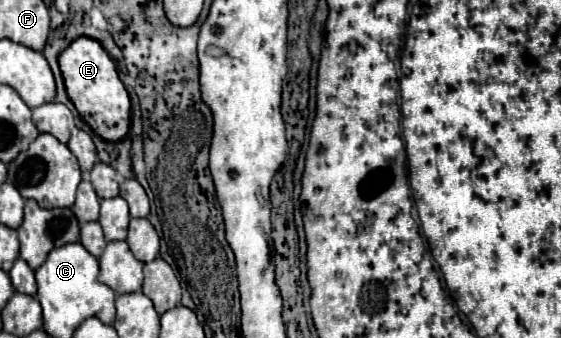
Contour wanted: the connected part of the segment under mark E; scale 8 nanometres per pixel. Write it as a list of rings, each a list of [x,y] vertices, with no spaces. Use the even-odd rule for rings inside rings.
[[[80,37],[60,55],[60,71],[64,77],[66,93],[74,103],[80,117],[104,141],[120,141],[130,129],[130,97],[124,89],[116,65],[96,39]]]

